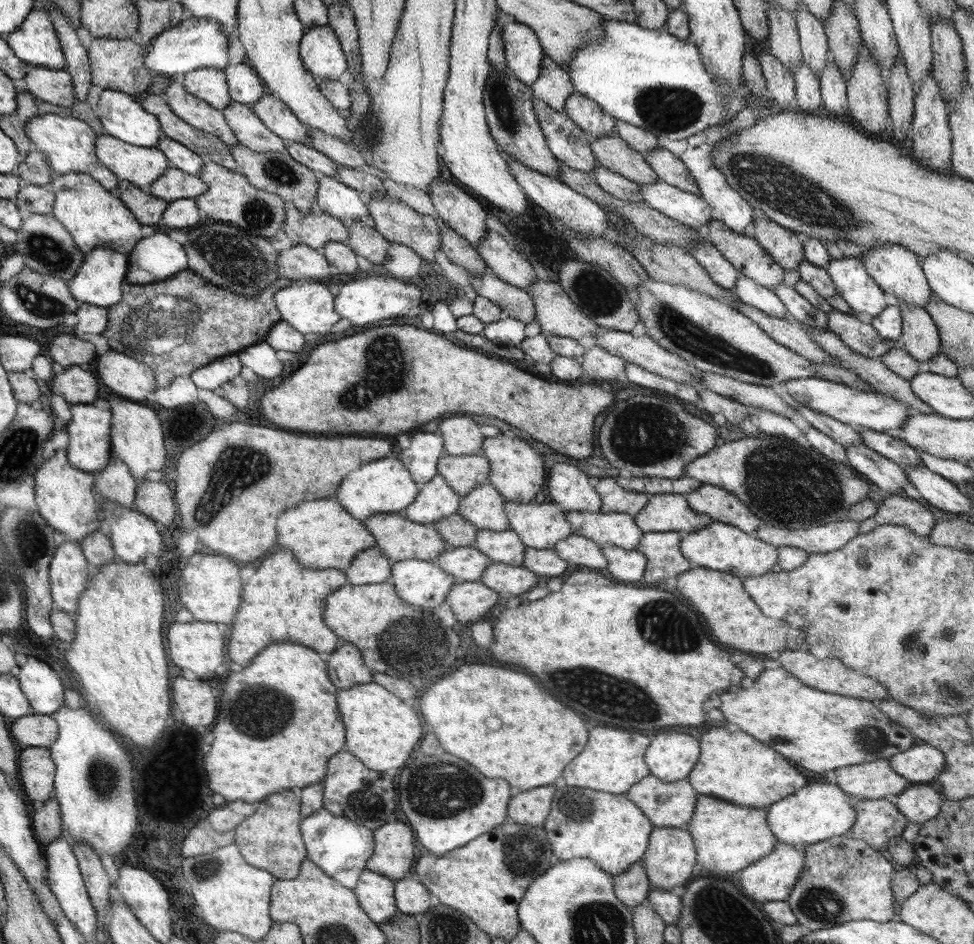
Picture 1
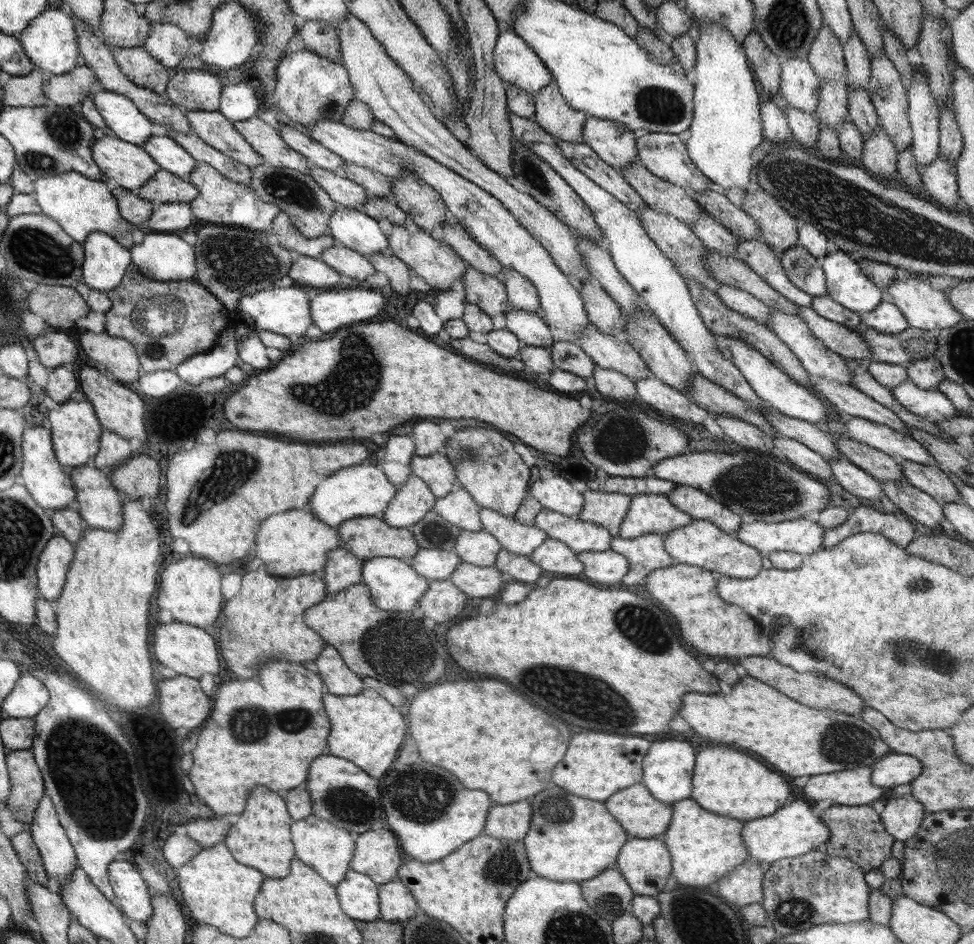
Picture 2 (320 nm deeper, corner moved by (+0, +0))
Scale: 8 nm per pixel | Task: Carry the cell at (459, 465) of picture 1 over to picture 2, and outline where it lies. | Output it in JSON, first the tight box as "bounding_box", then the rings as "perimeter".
{"bounding_box":[410,452,458,499],"perimeter":[[[439,452],[428,457],[416,454],[410,466],[413,475],[421,478],[438,499],[444,498],[458,486],[457,475],[450,459]]]}

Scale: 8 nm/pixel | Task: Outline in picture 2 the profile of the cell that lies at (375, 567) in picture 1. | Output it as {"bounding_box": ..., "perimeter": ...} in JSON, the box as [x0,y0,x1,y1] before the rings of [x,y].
{"bounding_box":[321,546,362,595],"perimeter":[[[341,546],[331,550],[321,575],[325,579],[328,595],[335,595],[348,586],[360,583],[362,563],[361,558]]]}

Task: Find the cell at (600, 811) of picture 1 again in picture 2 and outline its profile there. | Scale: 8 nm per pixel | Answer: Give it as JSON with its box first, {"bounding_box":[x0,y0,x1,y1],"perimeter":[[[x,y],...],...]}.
{"bounding_box":[522,785,630,882],"perimeter":[[[551,785],[534,797],[528,798],[527,802],[532,804],[534,810],[533,826],[522,841],[525,845],[526,858],[530,860],[530,870],[535,876],[548,878],[554,882],[589,881],[604,870],[615,869],[618,866],[616,857],[624,842],[630,837],[626,835],[620,822],[606,811],[605,803],[578,797],[556,785]]]}

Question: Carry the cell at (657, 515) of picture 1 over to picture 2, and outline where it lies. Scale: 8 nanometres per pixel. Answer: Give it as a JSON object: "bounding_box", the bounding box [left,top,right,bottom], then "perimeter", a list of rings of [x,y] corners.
{"bounding_box":[619,494,692,539],"perimeter":[[[639,494],[631,497],[619,537],[634,539],[645,534],[665,534],[692,522],[689,514],[678,510],[664,494]]]}

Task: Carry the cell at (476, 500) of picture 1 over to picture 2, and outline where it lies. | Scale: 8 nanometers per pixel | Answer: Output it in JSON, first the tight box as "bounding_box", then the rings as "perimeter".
{"bounding_box":[432,486,484,532],"perimeter":[[[457,486],[453,492],[439,498],[432,511],[456,528],[480,532],[484,530],[480,517],[481,510],[481,506],[474,502],[473,495],[464,487]]]}

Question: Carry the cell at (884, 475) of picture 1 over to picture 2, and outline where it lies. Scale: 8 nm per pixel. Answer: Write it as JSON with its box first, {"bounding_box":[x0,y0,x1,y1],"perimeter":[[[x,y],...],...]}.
{"bounding_box":[881,477,945,532],"perimeter":[[[904,477],[894,482],[881,482],[881,487],[893,504],[898,506],[898,512],[931,528],[932,532],[943,532],[940,525],[945,517],[943,506],[933,496],[916,488]]]}

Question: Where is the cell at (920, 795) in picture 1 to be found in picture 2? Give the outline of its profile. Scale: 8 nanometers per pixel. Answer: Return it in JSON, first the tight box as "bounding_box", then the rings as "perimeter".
{"bounding_box":[879,794,925,841],"perimeter":[[[905,794],[900,798],[890,797],[879,817],[886,833],[895,840],[907,841],[920,829],[925,814],[924,806],[920,805],[911,794]]]}

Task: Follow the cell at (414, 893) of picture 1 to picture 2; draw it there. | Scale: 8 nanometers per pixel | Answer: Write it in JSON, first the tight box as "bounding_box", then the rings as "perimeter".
{"bounding_box":[380,880,422,923],"perimeter":[[[400,880],[380,886],[380,901],[381,919],[386,922],[404,923],[422,914],[417,899],[409,891],[409,887]]]}

